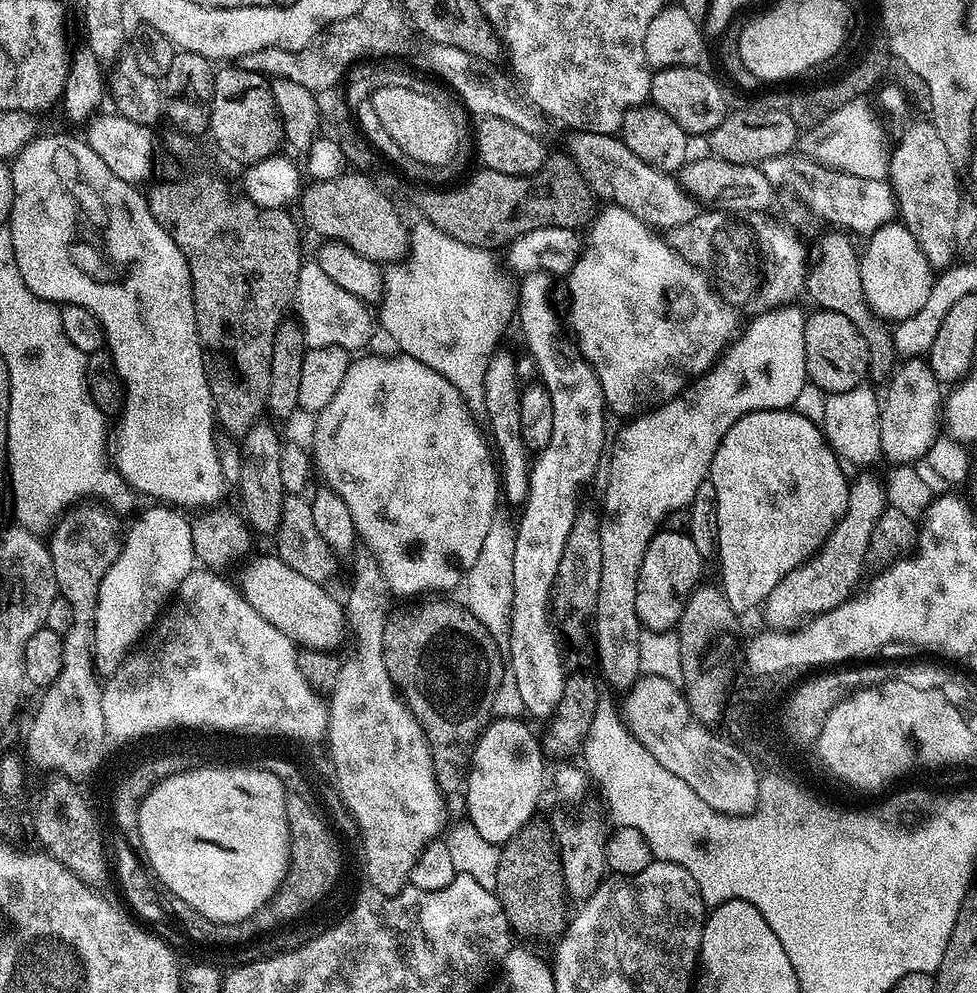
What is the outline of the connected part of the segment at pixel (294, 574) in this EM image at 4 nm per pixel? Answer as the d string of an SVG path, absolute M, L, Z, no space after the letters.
M279 555L256 556L247 561L248 565L240 572L238 589L250 606L270 626L282 630L300 648L339 649L340 639L346 636L346 621L341 601L335 600L325 585L310 582L298 570L290 570Z

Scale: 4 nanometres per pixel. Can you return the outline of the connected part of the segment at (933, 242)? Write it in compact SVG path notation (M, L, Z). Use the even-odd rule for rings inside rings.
M920 124L904 135L887 180L896 195L899 219L933 266L951 265L956 252L956 227L960 224L960 184L956 181L956 168L957 161L950 158L935 126Z

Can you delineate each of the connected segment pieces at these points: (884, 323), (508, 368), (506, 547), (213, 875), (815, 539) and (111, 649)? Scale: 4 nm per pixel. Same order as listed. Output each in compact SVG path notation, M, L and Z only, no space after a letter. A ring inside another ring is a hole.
M828 230L828 233L816 244L816 261L811 261L806 277L806 296L816 303L817 309L834 310L850 318L858 326L858 334L866 338L868 347L868 371L871 379L887 381L898 364L896 341L889 321L872 308L863 290L861 253L856 252L856 244L851 235L843 230Z
M498 352L489 362L484 376L486 421L493 447L498 457L498 471L501 476L501 491L507 505L521 507L529 496L529 474L532 456L522 438L521 387L517 386L518 374L513 358Z
M502 504L497 507L490 522L489 533L482 542L481 553L478 554L477 561L467 571L454 594L455 603L467 609L483 625L486 625L488 632L499 644L506 644L509 640L509 624L514 598L513 554L516 533L512 521L510 522L509 512L511 513L507 505Z
M203 766L166 777L154 785L140 803L138 830L141 832L143 859L164 883L161 885L177 896L179 903L194 906L198 914L220 924L236 924L267 904L288 873L288 798L289 793L282 782L257 766Z
M795 410L750 411L736 417L734 426L726 430L726 438L722 438L714 454L708 479L718 493L718 584L724 589L726 602L730 602L737 614L759 609L770 590L826 542L846 510L850 480L844 477L844 469L841 458L828 445L821 425L810 422Z
M172 506L152 507L156 508L146 509L133 524L130 524L124 537L124 549L118 554L114 566L110 566L110 570L102 578L102 586L98 590L92 659L95 671L104 678L118 671L129 653L145 639L146 633L155 625L169 601L175 597L178 586L186 578L186 574L190 574L197 563L192 541L192 524L184 517L187 515Z

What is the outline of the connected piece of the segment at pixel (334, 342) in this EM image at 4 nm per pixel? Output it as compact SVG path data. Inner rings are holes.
M312 258L305 259L298 270L294 312L300 315L298 327L308 348L342 346L355 350L366 347L368 339L372 336L373 309L354 298L350 290L342 290L342 286L338 286L338 282L333 282L322 270L322 266Z

